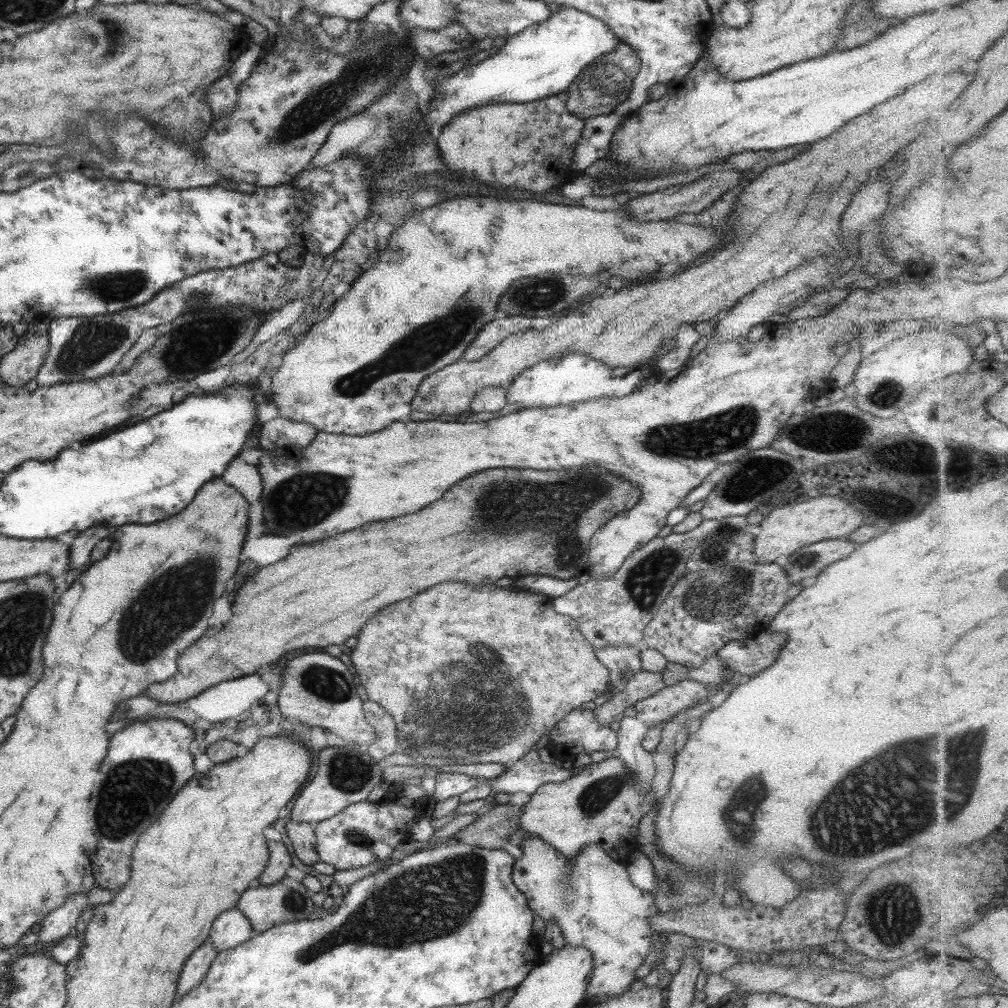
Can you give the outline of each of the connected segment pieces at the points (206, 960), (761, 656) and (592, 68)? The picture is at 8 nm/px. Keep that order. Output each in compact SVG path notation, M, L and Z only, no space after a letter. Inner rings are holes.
M206 940L187 958L177 979L176 998L181 998L183 994L187 994L193 986L197 986L203 980L211 966L211 961L216 958L217 954L209 940Z
M761 631L743 641L731 641L715 652L725 670L753 677L771 666L787 635L783 632Z
M619 42L615 49L586 64L579 76L567 87L568 97L565 109L580 119L589 119L613 113L613 109L625 102L640 67L640 58L627 44Z

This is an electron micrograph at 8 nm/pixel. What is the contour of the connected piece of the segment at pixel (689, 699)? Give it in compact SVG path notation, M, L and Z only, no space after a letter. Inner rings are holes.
M688 678L663 687L659 692L638 700L633 705L634 717L649 728L667 722L679 710L687 710L705 700L711 691L703 684Z

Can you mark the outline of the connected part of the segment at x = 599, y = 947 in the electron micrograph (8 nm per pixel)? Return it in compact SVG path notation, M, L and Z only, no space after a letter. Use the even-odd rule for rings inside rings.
M525 834L521 844L521 857L514 859L511 870L511 881L519 892L523 893L531 912L540 916L545 924L553 918L567 946L585 948L590 953L593 970L583 992L583 999L613 999L625 993L631 983L638 980L634 976L634 970L643 964L648 952L656 945L652 939L655 932L649 926L649 917L658 911L651 893L641 891L630 884L622 862L615 862L595 844L583 846L575 858L569 859L533 834Z

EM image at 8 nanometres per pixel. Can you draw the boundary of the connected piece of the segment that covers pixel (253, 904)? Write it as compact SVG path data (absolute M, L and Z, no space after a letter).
M284 877L272 886L253 884L252 887L240 894L235 907L250 922L253 934L263 932L275 925L307 919L316 909L311 902L309 892L299 882L288 877Z

